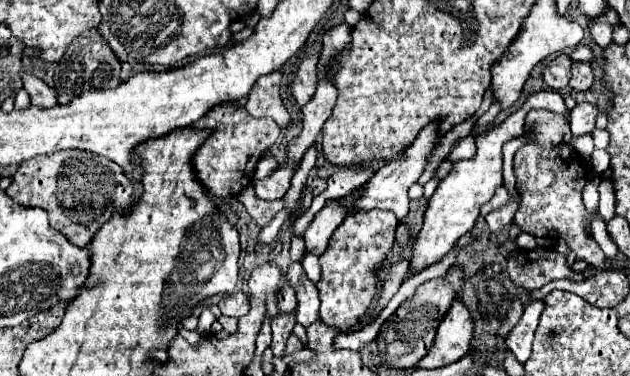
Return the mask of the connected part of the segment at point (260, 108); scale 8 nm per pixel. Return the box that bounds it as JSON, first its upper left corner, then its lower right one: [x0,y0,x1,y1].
[245,71,293,130]

